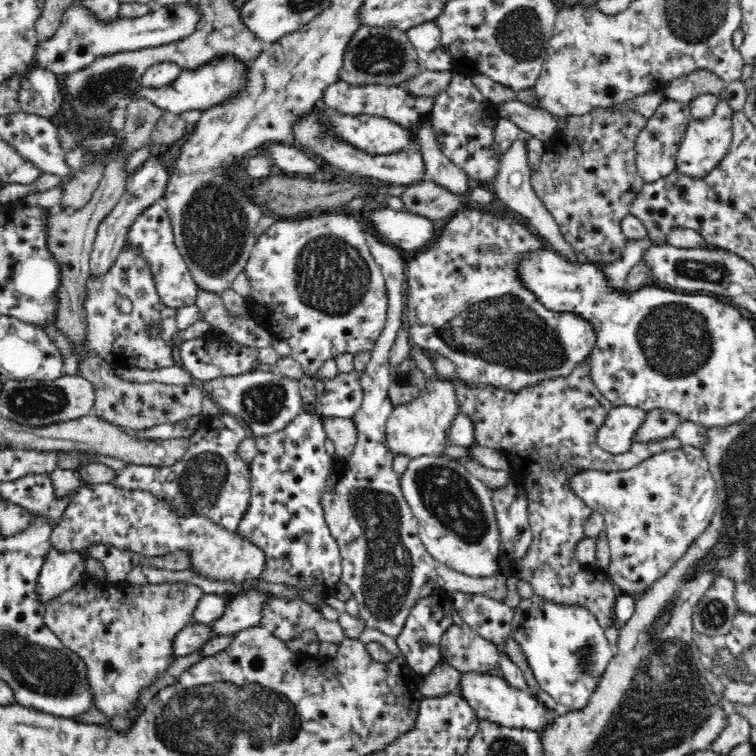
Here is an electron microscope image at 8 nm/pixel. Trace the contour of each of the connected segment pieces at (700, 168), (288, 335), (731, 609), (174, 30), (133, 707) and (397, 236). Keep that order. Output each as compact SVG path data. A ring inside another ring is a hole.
M720 97L720 101L710 116L690 118L686 132L680 140L676 158L674 158L674 168L678 173L700 180L718 166L718 163L728 154L728 149L733 141L733 112L728 102Z
M341 209L308 218L280 218L257 237L245 273L250 279L252 320L276 339L284 339L303 375L314 378L328 358L350 352L371 352L385 330L388 299L380 266L366 244L358 214Z
M726 576L716 577L694 607L692 620L696 633L720 640L730 632L739 608L735 601L735 581Z
M72 2L72 5L63 12L61 25L53 37L37 45L34 59L37 60L38 66L57 75L78 72L90 66L94 58L104 54L164 46L181 41L190 36L202 20L203 14L198 5L184 3L155 6L153 10L140 18L117 18L113 23L106 25L94 18L86 7L74 5Z
M85 576L82 578L81 581L78 581L77 584L70 590L64 590L62 594L58 594L58 596L54 596L54 598L50 598L48 602L46 603L46 610L44 615L44 620L46 623L46 626L60 639L60 642L64 644L64 647L66 649L72 650L72 652L78 654L78 657L82 658L82 661L84 661L84 665L86 665L86 679L88 679L88 687L90 687L90 691L92 691L92 707L94 707L96 710L100 711L104 718L106 718L106 722L104 724L98 724L98 725L104 725L106 729L114 729L114 733L127 733L135 723L136 720L136 712L140 710L138 707L140 696L142 695L142 690L144 688L149 688L154 682L156 682L157 678L160 676L163 676L170 668L170 665L173 663L173 661L178 657L173 654L174 650L174 639L176 638L176 635L185 627L188 626L190 623L192 623L193 620L193 614L195 613L195 610L197 609L197 604L199 603L199 600L203 597L202 590L200 588L196 588L196 586L188 586L188 584L156 584L156 586L152 586L152 584L144 584L144 586L130 586L130 582L108 582L108 581L94 581L94 578L90 578L90 576Z
M388 206L373 211L373 226L388 242L404 251L424 249L436 236L433 220L412 214L410 211L394 211Z

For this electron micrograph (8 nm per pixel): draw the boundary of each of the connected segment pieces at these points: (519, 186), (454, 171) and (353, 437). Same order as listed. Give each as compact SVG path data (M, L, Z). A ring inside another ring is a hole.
M521 133L520 135L521 137L516 139L507 148L506 154L500 156L500 162L498 162L498 168L496 168L496 176L494 176L494 180L490 182L490 188L510 210L518 212L518 214L521 214L528 220L530 226L534 226L534 230L545 240L548 248L572 262L581 262L583 258L574 252L572 248L568 247L566 240L564 240L562 233L560 233L558 223L556 223L554 217L546 210L544 203L536 196L532 185L530 185L532 169L528 167L528 159L526 159L526 137L530 134Z
M427 115L417 127L416 140L420 143L426 178L465 199L469 188L469 176L441 151L441 145L431 123L431 115Z
M322 416L327 438L332 440L338 457L346 458L358 444L356 425L351 418L334 418Z

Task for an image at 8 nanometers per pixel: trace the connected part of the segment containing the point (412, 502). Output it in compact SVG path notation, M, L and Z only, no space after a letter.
M446 456L411 458L400 476L401 491L419 522L419 535L436 561L456 572L492 578L500 569L500 533L490 489L470 474L462 461Z

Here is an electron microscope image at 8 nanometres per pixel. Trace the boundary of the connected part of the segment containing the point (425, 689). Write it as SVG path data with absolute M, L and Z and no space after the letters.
M444 662L437 665L423 678L419 688L425 697L438 698L442 695L460 695L461 673Z

